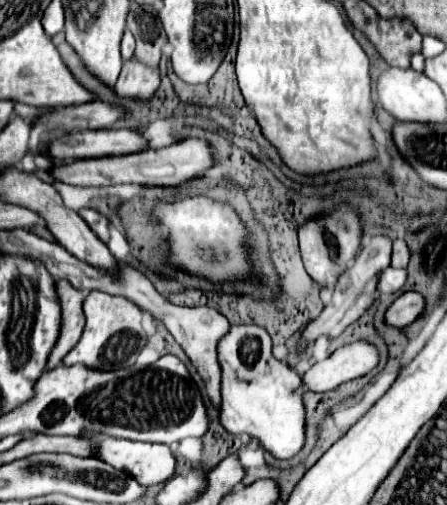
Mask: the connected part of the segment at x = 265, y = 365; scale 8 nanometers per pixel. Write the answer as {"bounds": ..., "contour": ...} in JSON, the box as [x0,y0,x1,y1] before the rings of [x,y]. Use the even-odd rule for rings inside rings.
{"bounds":[219,325,305,459],"contour":[[[233,325],[219,343],[219,363],[223,369],[221,383],[221,425],[235,437],[257,439],[259,445],[275,459],[291,459],[305,445],[305,405],[303,405],[303,381],[289,367],[277,361],[271,353],[271,337],[257,325]]]}

